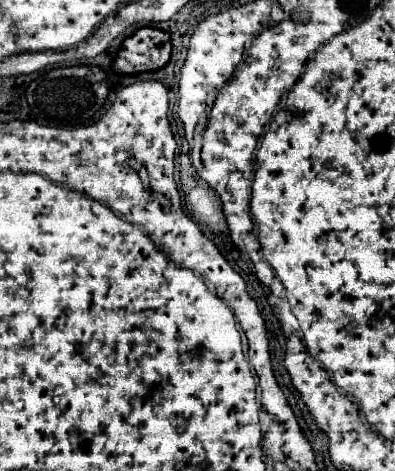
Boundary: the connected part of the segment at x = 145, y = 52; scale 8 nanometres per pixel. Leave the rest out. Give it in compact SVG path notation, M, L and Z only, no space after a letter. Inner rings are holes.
M140 28L128 36L118 50L112 70L118 74L140 74L160 70L172 52L170 34L160 28Z

